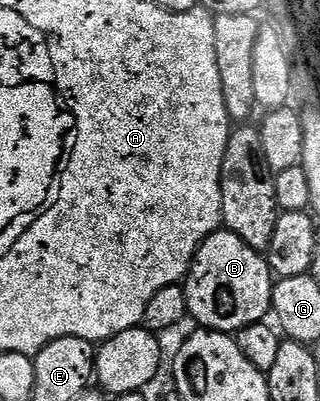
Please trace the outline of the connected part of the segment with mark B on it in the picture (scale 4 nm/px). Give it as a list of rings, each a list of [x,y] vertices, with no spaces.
[[[220,228],[208,236],[190,261],[190,273],[184,279],[186,309],[199,327],[221,330],[233,335],[248,324],[263,321],[272,310],[274,283],[269,262],[259,251],[248,248],[240,236]]]

